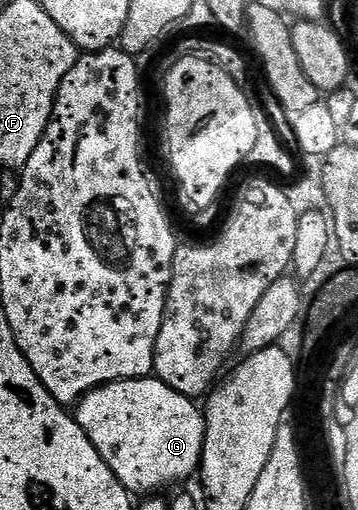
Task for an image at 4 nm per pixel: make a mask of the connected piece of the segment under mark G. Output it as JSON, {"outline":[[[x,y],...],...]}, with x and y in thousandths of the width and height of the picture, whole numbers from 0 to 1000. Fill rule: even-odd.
{"outline":[[[427,735],[394,737],[388,745],[327,745],[285,753],[243,769],[212,794],[218,831],[246,851],[257,875],[291,898],[302,922],[366,969],[441,969],[472,949],[497,949],[556,924],[564,906],[564,875],[575,857],[575,818],[534,778],[480,765],[458,747]]]}

